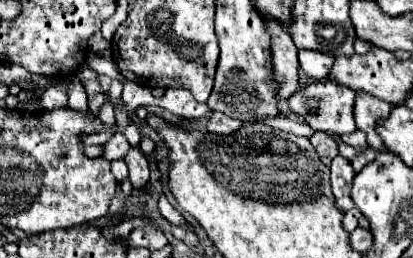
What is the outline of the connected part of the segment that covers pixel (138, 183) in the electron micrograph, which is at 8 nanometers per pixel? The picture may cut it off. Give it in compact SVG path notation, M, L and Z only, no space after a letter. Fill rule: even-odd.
M139 146L131 148L127 152L124 161L126 162L129 170L129 179L135 190L145 188L145 184L149 182L149 164L141 152Z

